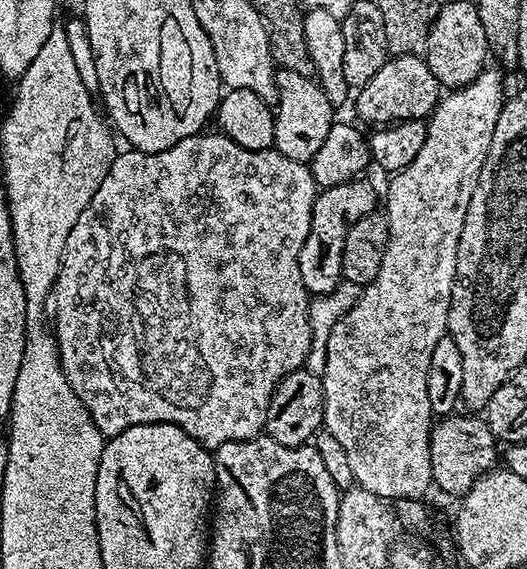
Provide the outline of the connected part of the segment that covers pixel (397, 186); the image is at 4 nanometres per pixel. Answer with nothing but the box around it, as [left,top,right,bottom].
[322,67,506,499]

